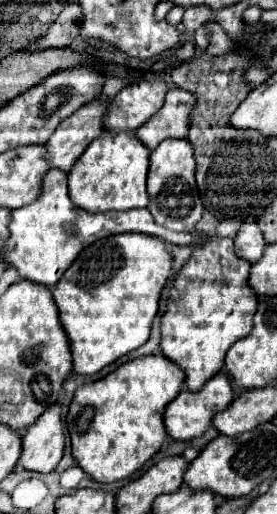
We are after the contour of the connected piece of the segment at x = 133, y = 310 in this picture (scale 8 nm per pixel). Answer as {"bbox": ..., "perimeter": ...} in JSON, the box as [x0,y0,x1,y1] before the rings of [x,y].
{"bbox":[52,235,172,375],"perimeter":[[[112,235],[86,247],[52,287],[60,325],[68,335],[74,371],[94,375],[148,341],[160,293],[172,273],[172,257],[158,237]]]}

